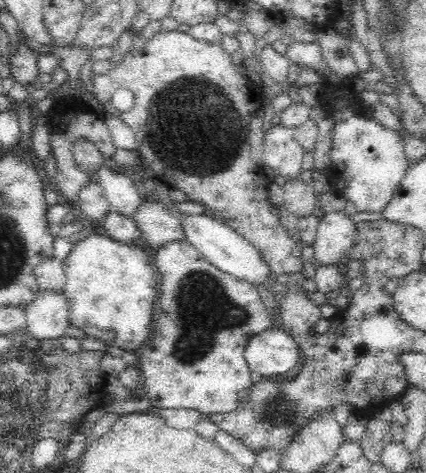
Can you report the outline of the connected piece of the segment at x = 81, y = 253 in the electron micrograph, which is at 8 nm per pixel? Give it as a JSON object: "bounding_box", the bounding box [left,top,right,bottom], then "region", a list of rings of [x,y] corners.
{"bounding_box":[62,232,158,352],"region":[[[92,232],[73,244],[67,257],[62,258],[65,287],[62,294],[68,303],[70,324],[82,329],[85,336],[103,340],[105,345],[125,351],[139,352],[150,340],[150,322],[156,300],[158,272],[136,245],[117,241]]]}

